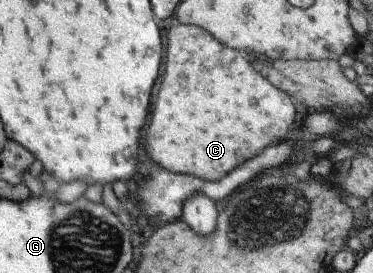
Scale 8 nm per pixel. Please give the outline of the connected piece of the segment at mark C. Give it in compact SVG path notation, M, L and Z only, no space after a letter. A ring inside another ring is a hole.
M180 24L179 26L173 26L169 30L170 35L170 49L168 49L168 65L166 65L166 77L164 77L164 85L162 85L162 91L160 91L160 97L158 97L158 103L156 103L156 113L152 113L152 129L148 129L148 145L150 145L150 153L152 157L162 163L164 167L176 171L176 173L194 173L202 179L208 181L222 181L227 175L230 175L232 171L236 171L240 165L246 163L246 159L252 159L252 157L258 157L262 155L268 147L272 147L272 143L276 143L278 139L284 141L288 139L294 123L296 123L296 117L298 117L298 109L294 105L294 99L292 99L291 93L286 93L283 89L278 89L276 84L268 77L264 77L255 65L250 63L250 56L234 49L231 46L224 45L219 38L215 36L208 29L200 27L199 25L192 24Z

